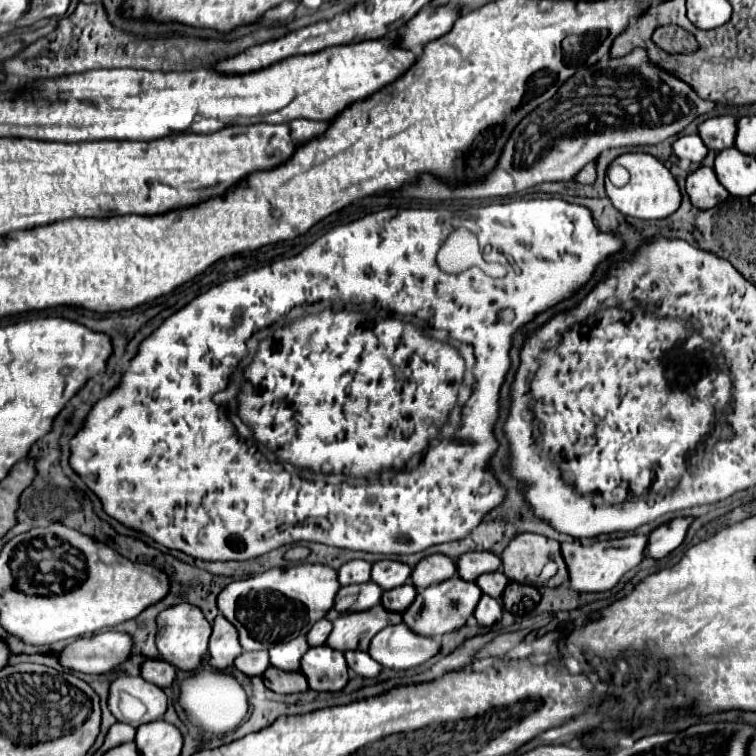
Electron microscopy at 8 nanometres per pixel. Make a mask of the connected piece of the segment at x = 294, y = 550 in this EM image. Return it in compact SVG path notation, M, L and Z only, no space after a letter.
M292 546L292 548L286 550L284 560L288 560L288 562L300 562L300 560L306 560L308 554L310 554L308 548L304 548L304 546Z

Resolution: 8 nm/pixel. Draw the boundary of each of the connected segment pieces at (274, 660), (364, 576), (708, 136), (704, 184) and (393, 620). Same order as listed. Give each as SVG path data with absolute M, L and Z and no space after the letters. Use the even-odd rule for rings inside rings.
M304 636L294 638L290 642L282 642L270 648L270 664L280 670L298 670L300 668L300 656L308 652L308 642Z
M352 560L352 562L346 562L340 572L338 572L338 582L342 586L348 586L348 584L364 584L370 580L370 568L372 564L366 562L366 560Z
M734 116L708 118L698 126L698 134L710 150L720 152L732 148L736 138L736 118Z
M700 166L686 178L686 192L696 208L712 208L728 198L726 188L718 182L712 168Z
M382 604L372 606L364 612L342 614L334 620L334 628L326 644L338 652L360 650L366 652L370 640L386 626L400 624L402 616L398 612L388 612Z

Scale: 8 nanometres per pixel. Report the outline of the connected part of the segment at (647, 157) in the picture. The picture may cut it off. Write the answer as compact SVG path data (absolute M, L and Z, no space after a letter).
M624 152L614 162L630 172L630 182L622 188L616 188L607 178L605 180L606 194L618 212L640 220L654 220L654 218L668 218L678 210L682 200L680 188L670 170L660 160L656 160L652 154L646 152Z

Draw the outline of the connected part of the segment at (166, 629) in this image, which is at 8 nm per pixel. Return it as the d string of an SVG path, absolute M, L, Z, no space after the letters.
M176 604L156 618L158 632L156 632L156 648L160 658L180 670L194 670L202 662L202 654L208 650L208 638L212 632L210 622L204 618L202 610L192 604Z

